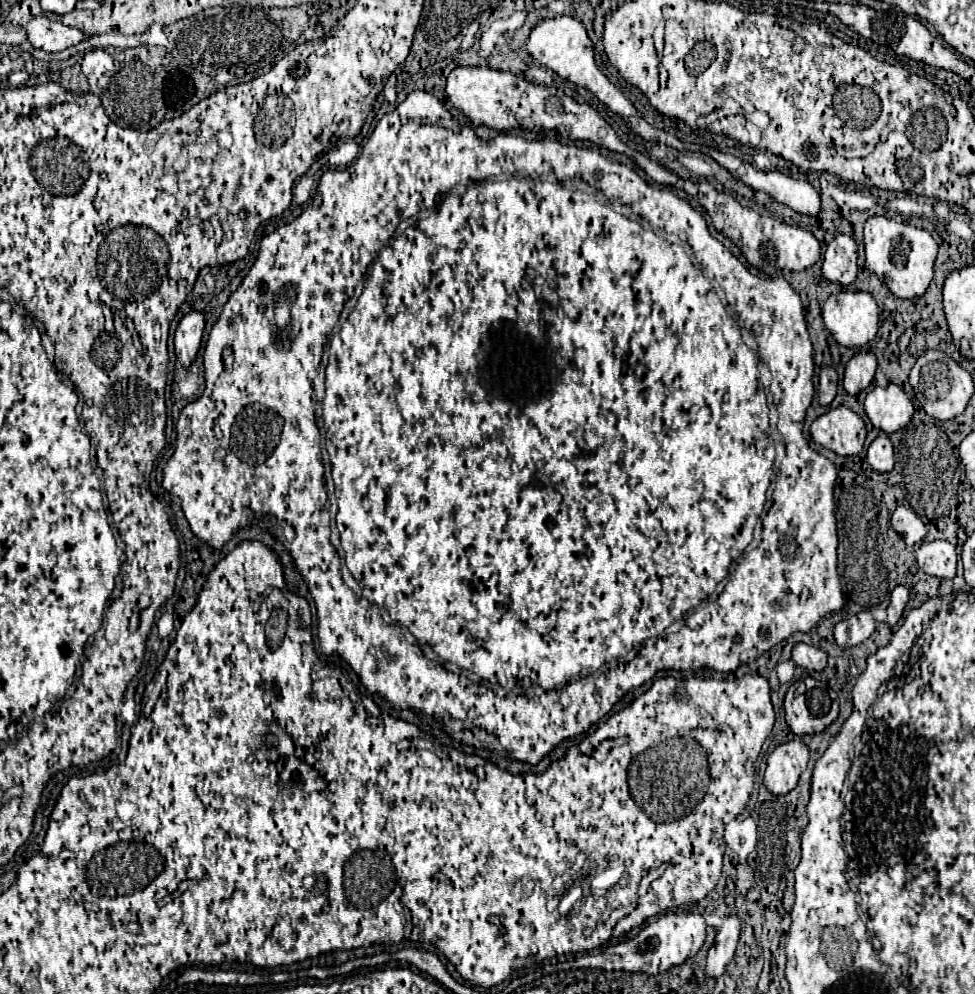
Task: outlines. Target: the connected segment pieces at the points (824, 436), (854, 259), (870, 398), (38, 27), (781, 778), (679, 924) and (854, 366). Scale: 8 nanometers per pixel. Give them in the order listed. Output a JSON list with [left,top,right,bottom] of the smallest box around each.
[[810,406,866,456],[822,234,858,286],[864,382,914,434],[26,16,84,52],[764,740,810,796],[592,912,706,974],[842,352,878,394]]

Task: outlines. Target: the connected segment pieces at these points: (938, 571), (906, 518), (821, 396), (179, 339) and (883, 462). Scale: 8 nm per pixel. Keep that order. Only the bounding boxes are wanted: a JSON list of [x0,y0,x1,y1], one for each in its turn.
[[916,540,956,578],[890,506,926,546],[818,368,838,406],[174,312,204,368],[868,434,894,472]]

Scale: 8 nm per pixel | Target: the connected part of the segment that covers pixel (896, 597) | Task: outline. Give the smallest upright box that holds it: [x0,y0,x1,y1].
[888,586,908,626]

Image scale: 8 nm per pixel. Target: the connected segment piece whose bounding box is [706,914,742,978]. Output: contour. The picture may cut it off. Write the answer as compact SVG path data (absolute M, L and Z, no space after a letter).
M730 914L728 918L724 918L724 924L720 926L720 930L716 934L714 944L708 950L708 962L706 962L706 974L708 976L716 978L724 972L726 964L734 956L740 928L742 928L742 924L740 924L740 918L736 914Z

